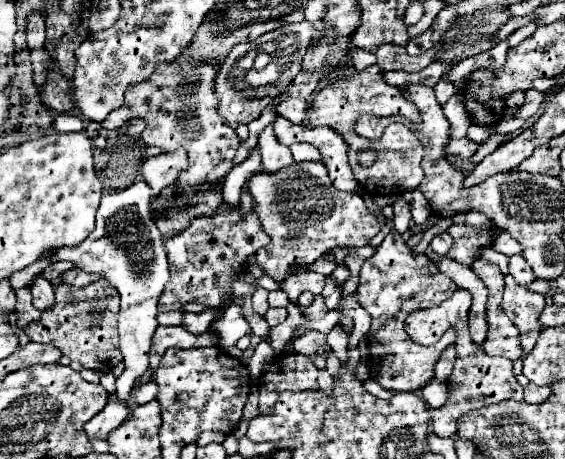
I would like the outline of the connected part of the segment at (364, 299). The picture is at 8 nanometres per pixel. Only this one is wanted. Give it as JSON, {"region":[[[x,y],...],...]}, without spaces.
{"region":[[[400,233],[386,235],[386,239],[376,247],[376,253],[362,265],[356,289],[360,305],[372,317],[368,331],[370,357],[374,359],[368,363],[372,369],[372,379],[376,379],[388,391],[418,391],[434,377],[436,359],[440,359],[442,351],[454,343],[456,331],[444,333],[444,345],[422,347],[416,345],[404,331],[404,319],[412,311],[444,303],[458,289],[460,287],[452,283],[448,275],[440,273],[426,255],[416,255]]]}

